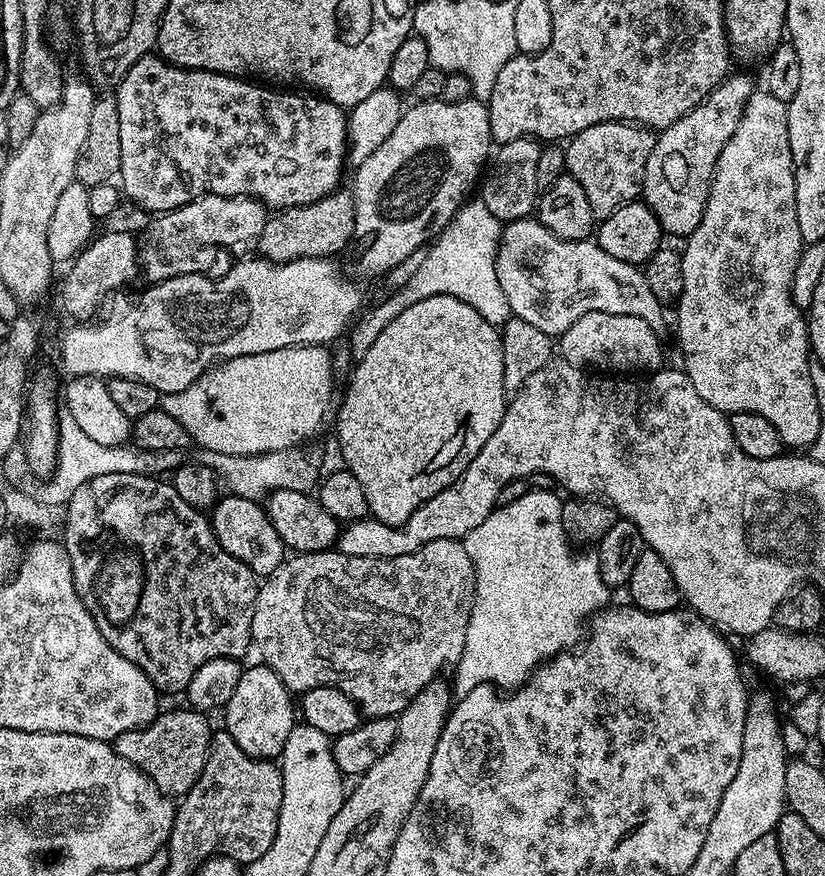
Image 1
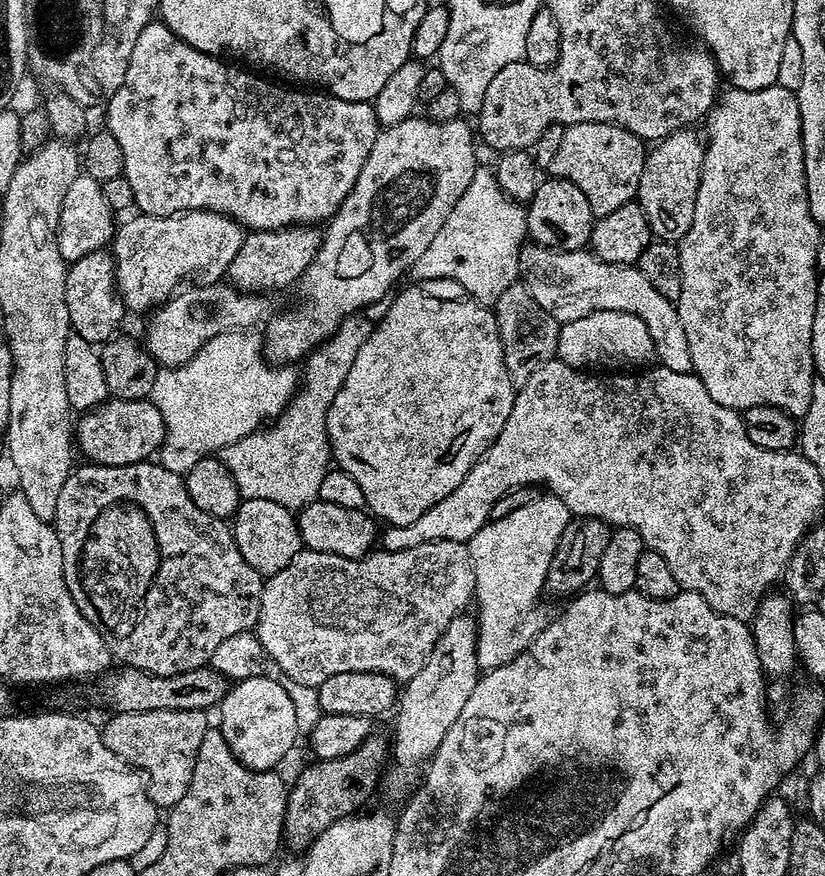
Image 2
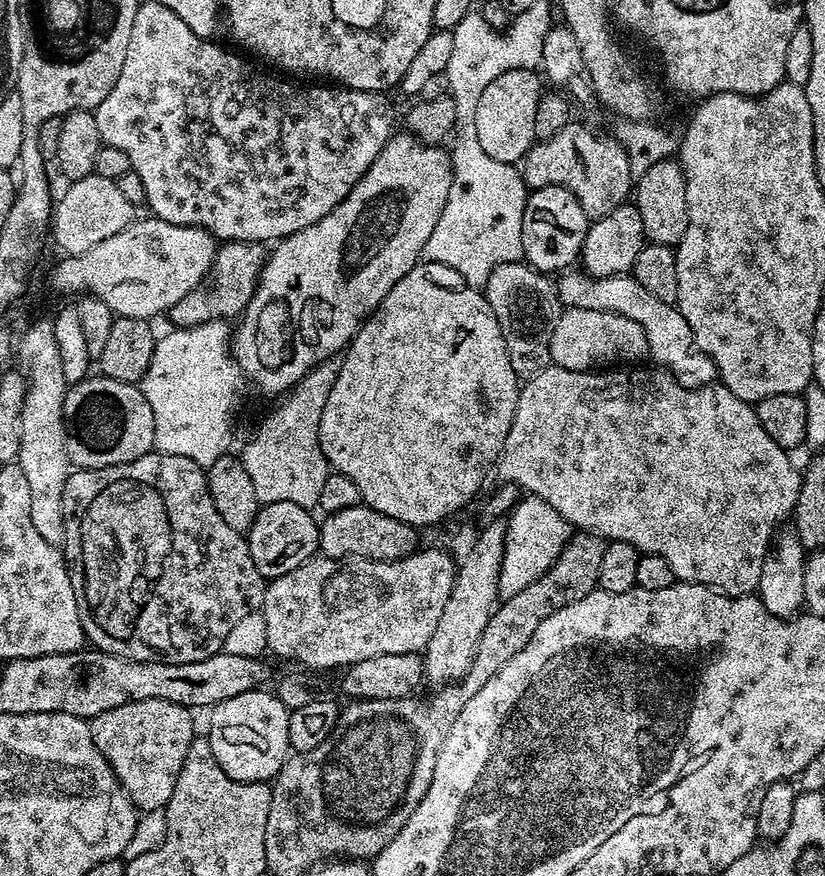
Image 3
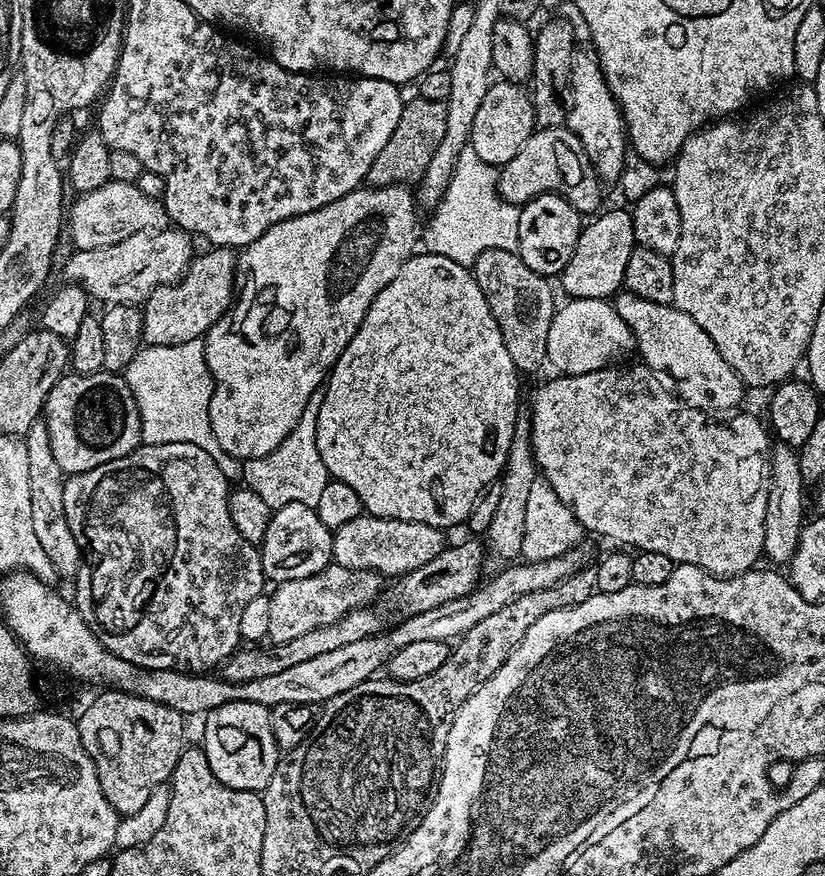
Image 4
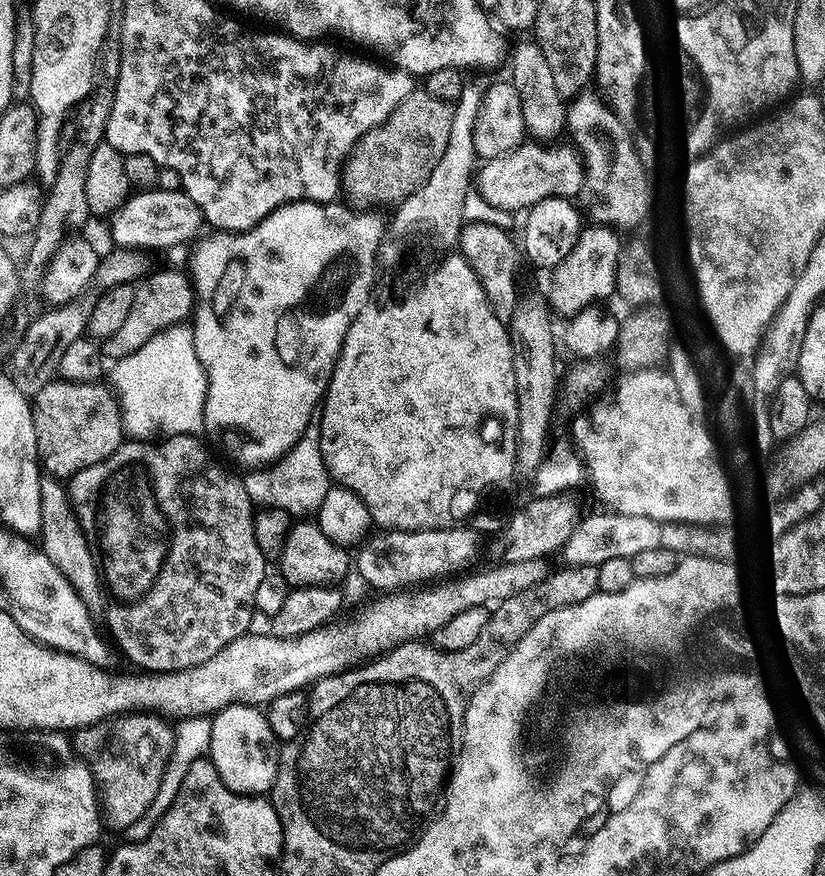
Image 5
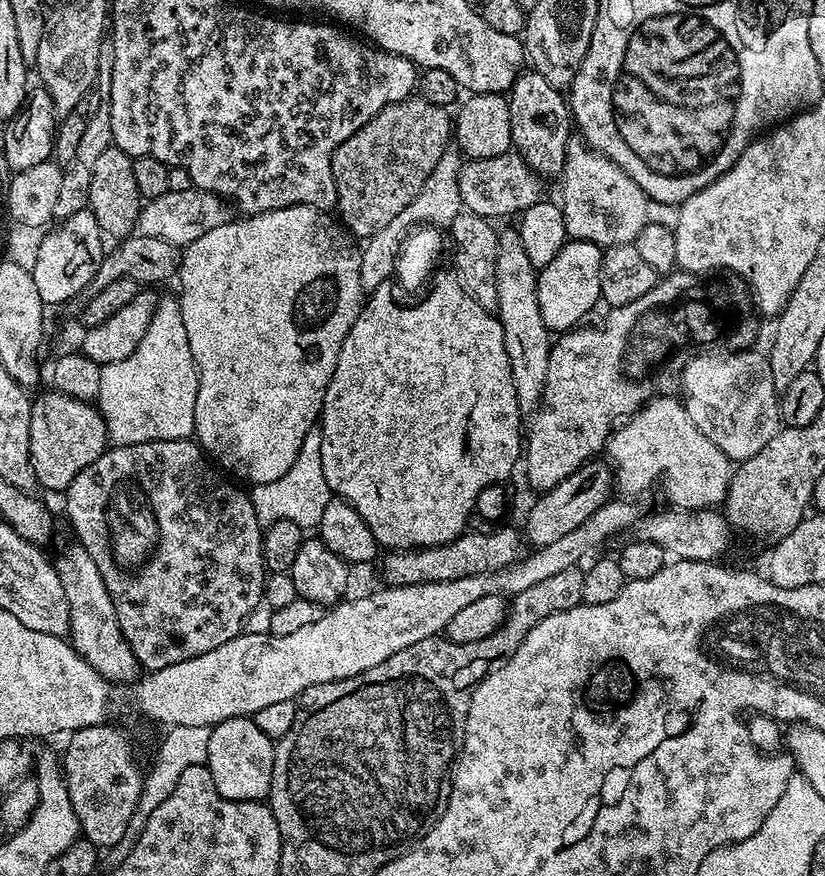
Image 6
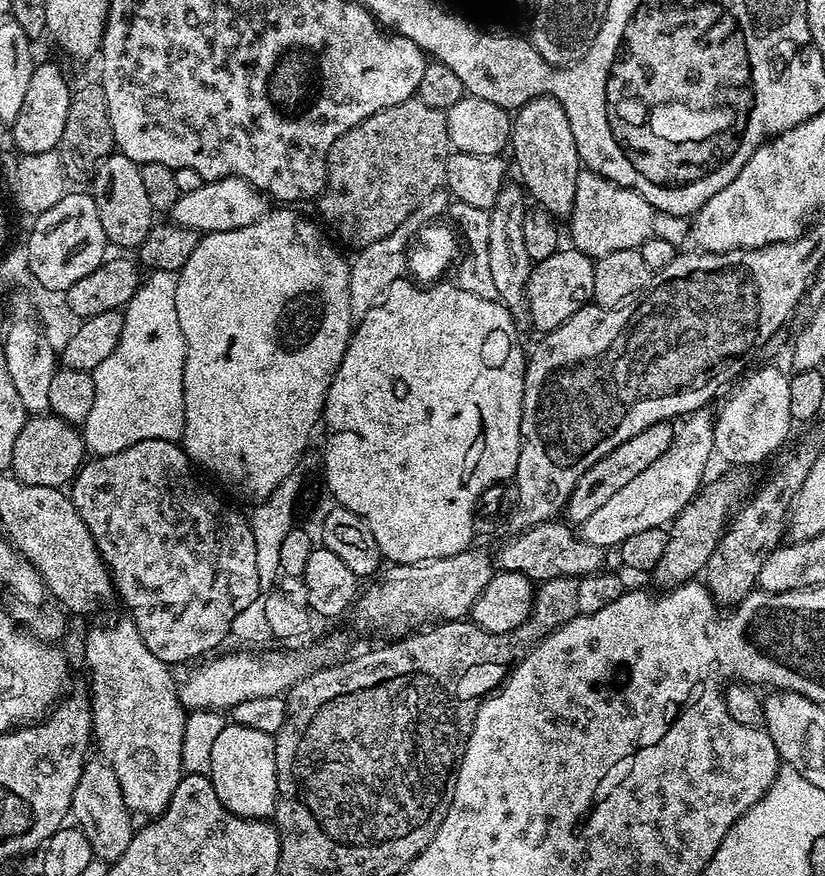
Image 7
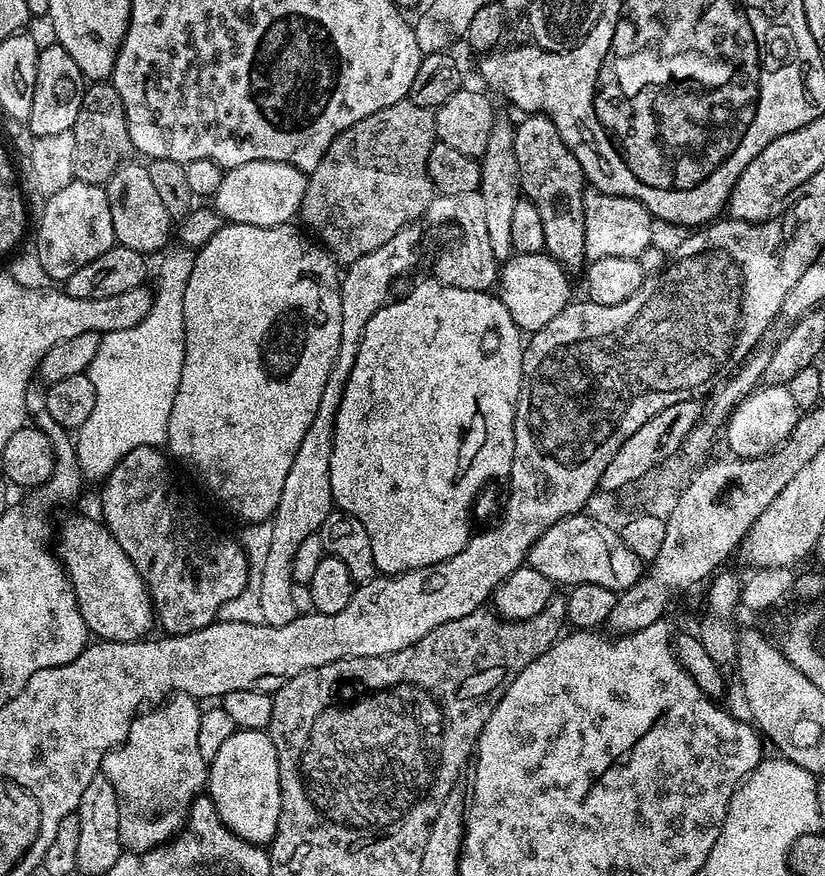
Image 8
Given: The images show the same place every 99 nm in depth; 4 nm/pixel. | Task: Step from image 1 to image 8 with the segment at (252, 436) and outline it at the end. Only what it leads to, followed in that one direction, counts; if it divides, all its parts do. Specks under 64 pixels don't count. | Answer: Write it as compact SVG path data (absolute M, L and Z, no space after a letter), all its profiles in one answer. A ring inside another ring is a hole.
M179 250L173 256L168 256L160 264L156 272L156 284L154 283L154 295L150 310L142 322L136 326L130 326L126 330L114 330L101 335L98 352L94 354L94 360L90 362L86 375L90 382L94 382L94 410L86 422L75 433L76 453L80 463L80 474L85 481L96 480L102 482L118 466L118 462L130 450L138 446L150 446L155 448L163 445L168 438L168 423L170 422L170 406L174 406L174 394L178 394L179 375L168 368L156 368L156 364L175 365L177 354L184 350L184 291L186 282L190 278L190 270L196 261L195 255L188 250Z

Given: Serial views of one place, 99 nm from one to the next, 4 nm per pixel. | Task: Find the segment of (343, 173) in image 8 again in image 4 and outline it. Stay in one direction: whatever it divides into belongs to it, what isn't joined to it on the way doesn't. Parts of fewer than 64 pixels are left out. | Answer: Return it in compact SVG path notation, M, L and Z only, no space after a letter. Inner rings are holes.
M409 99L402 110L402 118L398 118L398 126L394 126L394 134L390 134L390 142L382 146L378 158L374 158L370 166L367 183L381 188L391 184L412 186L419 182L426 166L430 166L430 158L434 158L434 150L438 150L446 135L447 113L448 105L443 100Z

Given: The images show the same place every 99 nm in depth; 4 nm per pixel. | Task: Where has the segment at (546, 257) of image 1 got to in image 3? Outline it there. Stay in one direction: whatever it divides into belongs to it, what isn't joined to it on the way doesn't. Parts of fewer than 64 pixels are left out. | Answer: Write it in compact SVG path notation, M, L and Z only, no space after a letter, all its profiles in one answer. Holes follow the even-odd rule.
M568 270L559 277L556 292L564 308L606 310L638 322L646 334L648 356L656 359L653 361L669 372L682 386L705 388L717 377L711 358L694 342L690 322L682 318L679 308L675 304L667 304L654 298L654 294L645 290L642 282L638 282L630 274L596 278L580 270Z

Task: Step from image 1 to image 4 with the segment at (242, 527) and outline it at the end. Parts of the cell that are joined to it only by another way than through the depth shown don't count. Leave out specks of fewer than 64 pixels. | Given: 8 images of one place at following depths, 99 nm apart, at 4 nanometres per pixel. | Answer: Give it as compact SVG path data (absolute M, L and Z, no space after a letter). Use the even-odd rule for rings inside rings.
M290 502L275 509L270 526L266 526L266 538L258 545L265 581L273 585L294 582L294 578L310 578L310 574L328 567L333 563L332 534L333 529L324 525L315 508L302 502Z

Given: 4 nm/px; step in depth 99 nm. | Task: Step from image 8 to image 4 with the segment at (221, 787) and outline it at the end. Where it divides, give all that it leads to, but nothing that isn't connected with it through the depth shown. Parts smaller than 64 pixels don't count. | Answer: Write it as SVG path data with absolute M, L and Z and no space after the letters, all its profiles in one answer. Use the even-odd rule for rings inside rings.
M232 700L213 708L203 720L202 747L210 770L214 770L214 778L234 790L263 793L282 755L274 738L270 709L254 702Z

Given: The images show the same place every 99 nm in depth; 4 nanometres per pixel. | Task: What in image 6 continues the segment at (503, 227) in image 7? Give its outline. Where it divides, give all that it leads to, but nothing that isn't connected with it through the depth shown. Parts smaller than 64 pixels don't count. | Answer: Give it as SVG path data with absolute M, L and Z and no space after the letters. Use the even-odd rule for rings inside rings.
M515 227L499 229L494 270L498 286L498 319L506 342L506 358L510 358L510 374L514 378L518 406L521 413L531 414L539 408L544 393L552 344L546 322L542 322L542 310L538 310L538 270L526 255L522 238Z

